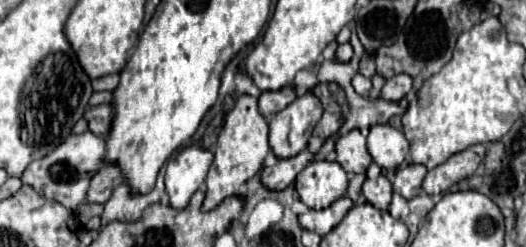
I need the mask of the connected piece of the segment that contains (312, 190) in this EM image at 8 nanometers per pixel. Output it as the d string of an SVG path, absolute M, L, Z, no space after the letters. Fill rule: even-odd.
M309 162L295 178L299 200L313 210L329 208L347 190L347 174L337 162Z

